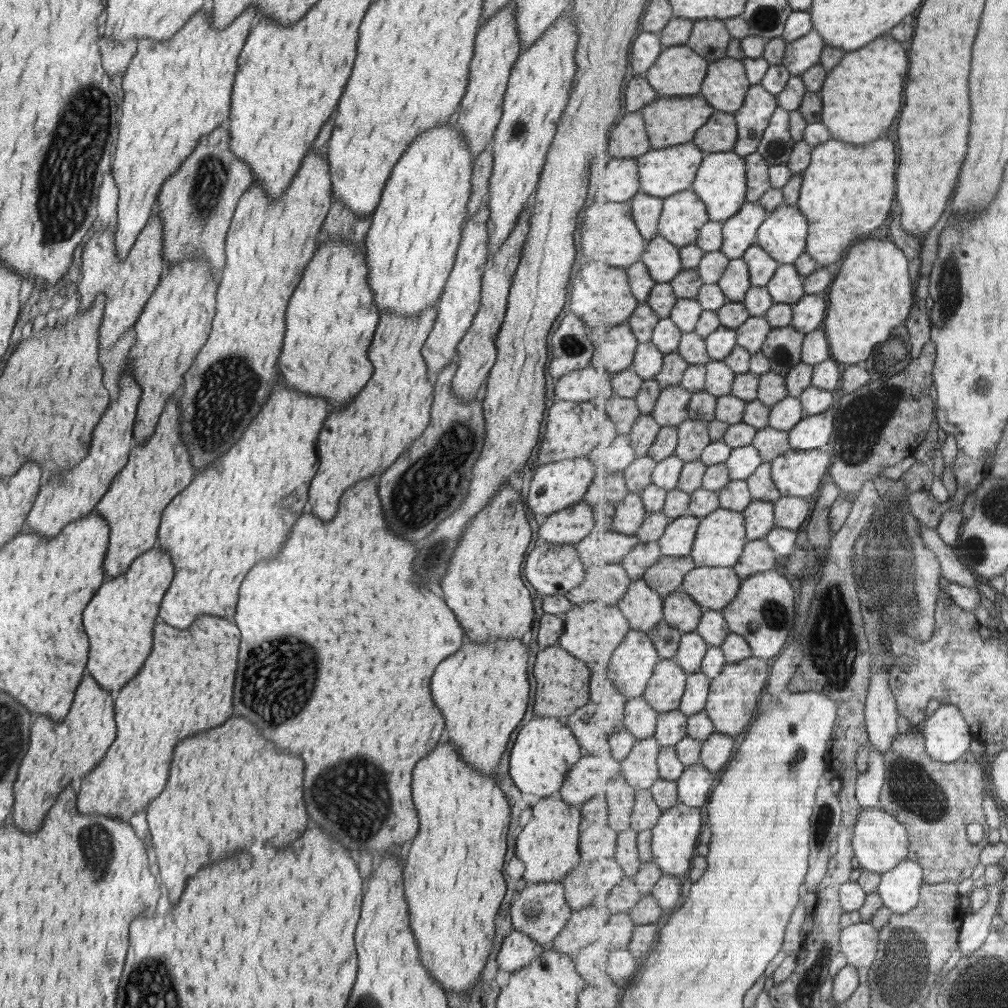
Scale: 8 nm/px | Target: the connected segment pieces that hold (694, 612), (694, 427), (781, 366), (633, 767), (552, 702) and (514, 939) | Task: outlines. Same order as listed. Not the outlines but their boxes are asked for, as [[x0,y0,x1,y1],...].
[[666,588,706,633],[677,418,714,462],[763,324,807,376],[622,737,663,789],[534,646,592,716],[497,930,545,984]]

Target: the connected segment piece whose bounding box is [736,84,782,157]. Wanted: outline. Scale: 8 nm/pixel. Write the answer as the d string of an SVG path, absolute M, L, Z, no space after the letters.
M753 85L746 104L736 113L741 130L741 140L736 150L738 153L748 157L760 150L781 103L779 95L770 92L764 85Z

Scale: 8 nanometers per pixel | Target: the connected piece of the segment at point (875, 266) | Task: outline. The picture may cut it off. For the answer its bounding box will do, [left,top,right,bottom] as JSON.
[824,238,919,364]

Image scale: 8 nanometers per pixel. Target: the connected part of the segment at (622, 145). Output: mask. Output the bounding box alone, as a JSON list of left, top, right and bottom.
[610,111,654,159]

